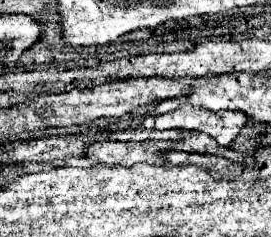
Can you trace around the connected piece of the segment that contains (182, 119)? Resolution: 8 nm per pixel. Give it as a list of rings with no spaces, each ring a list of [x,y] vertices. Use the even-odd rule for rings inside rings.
[[[185,105],[171,113],[155,117],[155,129],[191,129],[211,135],[219,145],[227,147],[241,127],[247,123],[247,115],[237,111],[205,111],[203,107]]]

